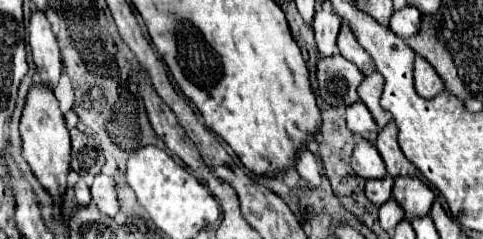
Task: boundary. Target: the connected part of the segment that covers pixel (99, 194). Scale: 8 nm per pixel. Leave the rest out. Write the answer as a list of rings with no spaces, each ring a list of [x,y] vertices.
[[[98,175],[90,187],[92,193],[92,203],[104,213],[114,217],[118,213],[118,201],[116,201],[116,191],[114,191],[114,181],[108,175]]]

